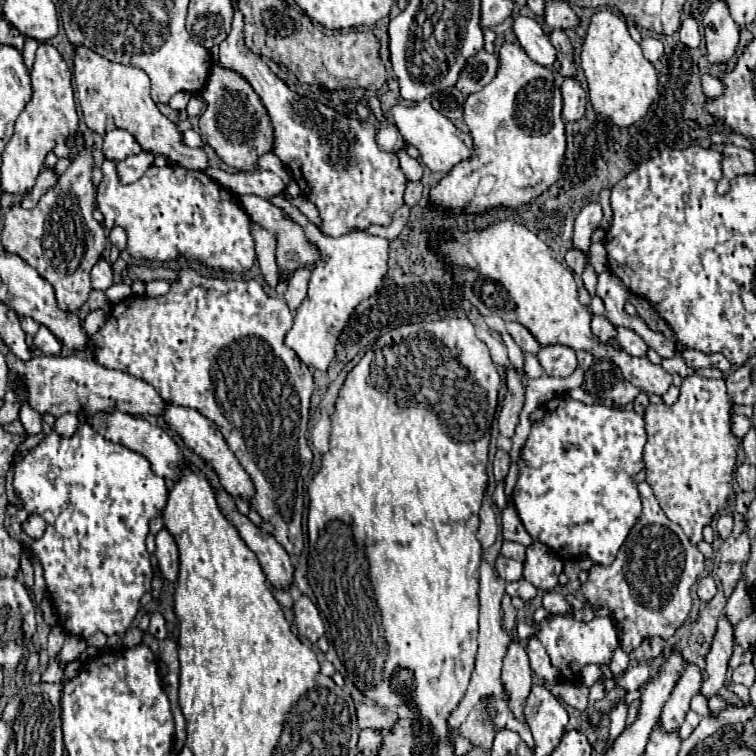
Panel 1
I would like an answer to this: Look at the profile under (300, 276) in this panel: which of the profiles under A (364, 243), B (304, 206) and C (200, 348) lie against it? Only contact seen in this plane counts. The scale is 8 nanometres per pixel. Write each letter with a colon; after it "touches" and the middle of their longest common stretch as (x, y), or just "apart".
A: touches (306, 291)
B: apart
C: touches (287, 304)

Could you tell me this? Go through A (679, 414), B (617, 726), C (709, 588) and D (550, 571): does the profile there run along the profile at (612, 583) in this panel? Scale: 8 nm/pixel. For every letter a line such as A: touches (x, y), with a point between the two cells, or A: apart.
A: touches (667, 516)
B: apart
C: touches (699, 579)
D: apart

